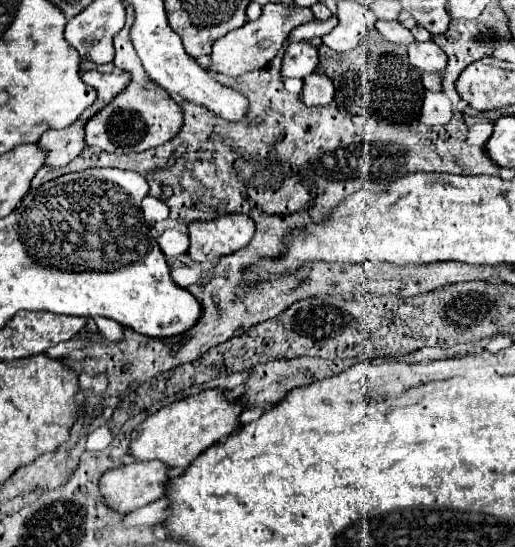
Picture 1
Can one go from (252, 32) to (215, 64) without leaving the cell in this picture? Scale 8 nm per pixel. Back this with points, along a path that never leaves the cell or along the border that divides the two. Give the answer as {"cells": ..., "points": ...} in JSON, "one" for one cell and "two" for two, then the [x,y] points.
{"cells":"one","points":[[231,43]]}

